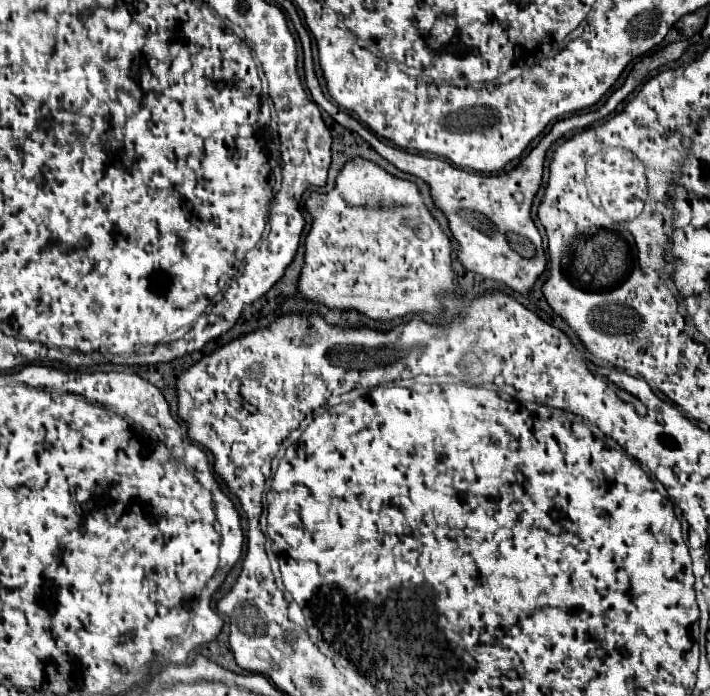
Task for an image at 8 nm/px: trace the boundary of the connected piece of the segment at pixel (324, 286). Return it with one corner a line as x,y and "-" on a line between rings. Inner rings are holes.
354,159
354,161
344,165
344,169
340,171
332,191
326,193
326,195
314,193
310,199
306,200
305,208
314,215
314,223
312,223
312,231
306,237
304,269
302,269
302,277
300,277
300,283
298,283
298,293
302,293
302,297
306,297
306,299
310,299
314,303
324,303
330,309
342,309
342,311
344,309
356,309
356,311
360,311
360,313
364,313
364,315
368,315
370,319
376,319
376,321
392,321
392,319
404,317
408,313
432,313
432,315
438,315
442,293
448,293
448,291
454,289
454,283
452,283
454,273
452,273
452,259
450,259
452,243
448,241
448,237
444,235
440,225
434,221
434,217
426,209
426,205
422,201
422,195
420,195
420,191
418,191
418,187
414,183
398,179
398,177
392,177
390,173
380,169
376,163
370,163
366,159
-
350,207
354,207
354,209
370,209
370,211
376,211
376,215
372,219
366,219
366,221
356,221
356,215
350,215

